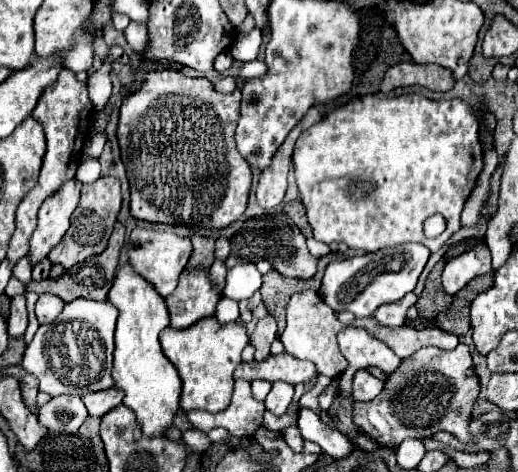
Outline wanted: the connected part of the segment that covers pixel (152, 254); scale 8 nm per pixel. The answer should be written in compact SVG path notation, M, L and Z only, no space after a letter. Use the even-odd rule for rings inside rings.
M135 228L131 232L131 246L133 250L129 250L129 264L145 278L149 280L157 292L167 298L171 294L171 290L175 290L177 286L177 278L183 272L183 268L189 262L191 256L191 238L189 236L177 236L171 232L157 232L157 234L143 234L139 232L139 228Z

